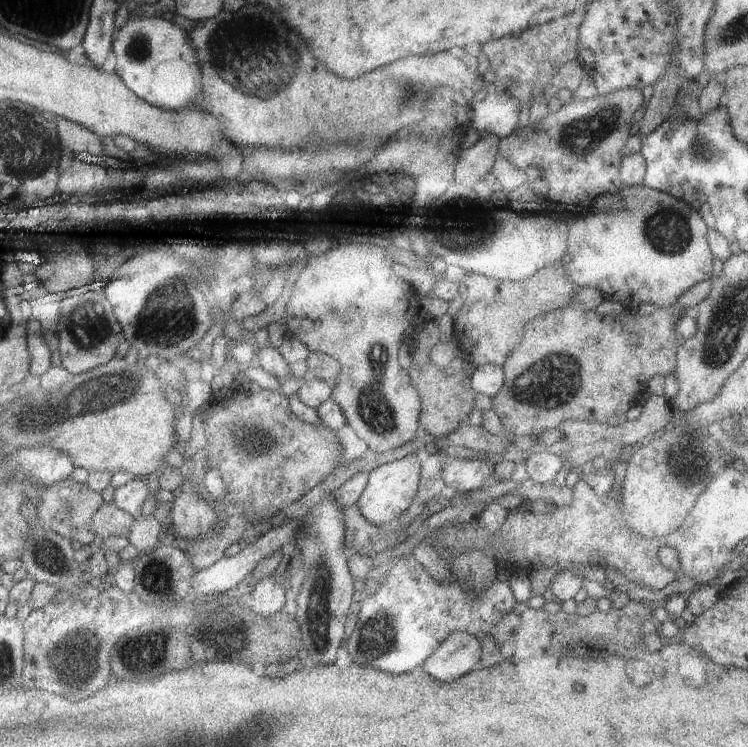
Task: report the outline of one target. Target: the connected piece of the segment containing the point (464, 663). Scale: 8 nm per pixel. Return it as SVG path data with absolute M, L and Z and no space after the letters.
M456 631L441 644L441 647L425 664L423 670L443 682L453 682L479 668L483 650L474 635Z

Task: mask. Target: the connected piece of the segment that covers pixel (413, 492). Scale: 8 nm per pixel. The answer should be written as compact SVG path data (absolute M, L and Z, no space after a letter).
M407 456L403 460L397 460L393 464L383 464L377 470L371 472L369 478L369 486L365 488L361 500L359 500L359 508L365 514L365 518L369 518L371 522L375 522L377 526L385 524L385 529L389 528L389 522L395 523L399 516L405 515L405 510L409 510L411 502L417 496L419 490L419 480L421 480L421 466L417 460L417 456Z

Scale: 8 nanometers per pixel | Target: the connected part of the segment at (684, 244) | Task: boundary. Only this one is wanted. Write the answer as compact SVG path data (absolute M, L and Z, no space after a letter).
M632 185L623 187L623 190L616 190L615 193L601 194L594 199L592 206L582 213L581 218L575 222L575 226L570 228L570 242L569 242L569 255L571 256L569 260L563 263L569 279L572 282L575 282L579 287L590 287L596 290L601 290L603 295L608 300L613 300L615 302L615 296L619 302L627 304L629 306L639 306L643 302L648 302L655 304L655 306L660 306L662 309L669 310L671 306L677 302L677 298L682 296L691 286L694 286L696 283L701 281L710 281L712 276L711 272L711 263L712 255L710 254L708 245L705 242L706 234L708 228L703 223L703 219L697 213L697 210L691 210L691 206L687 206L682 201L667 195L666 193L653 190L640 185Z

